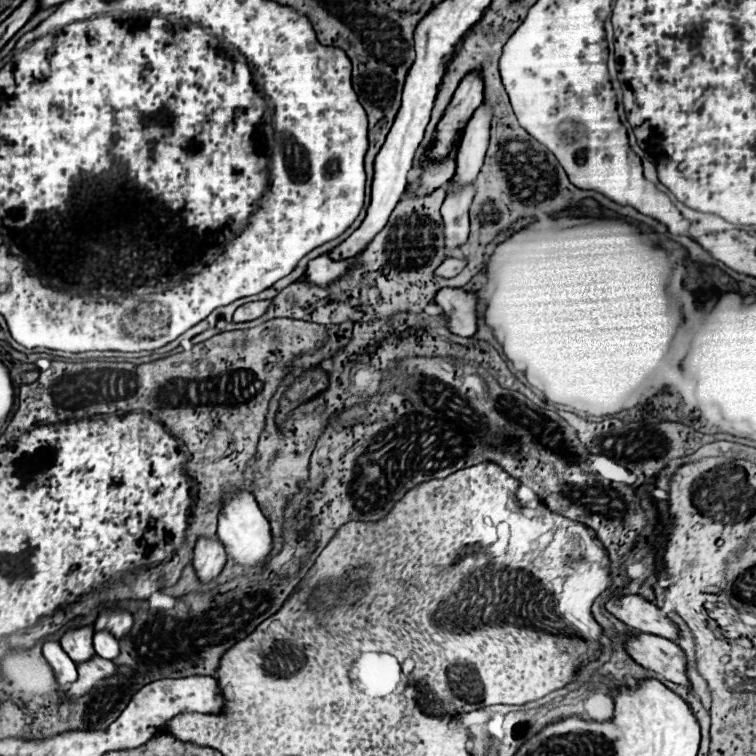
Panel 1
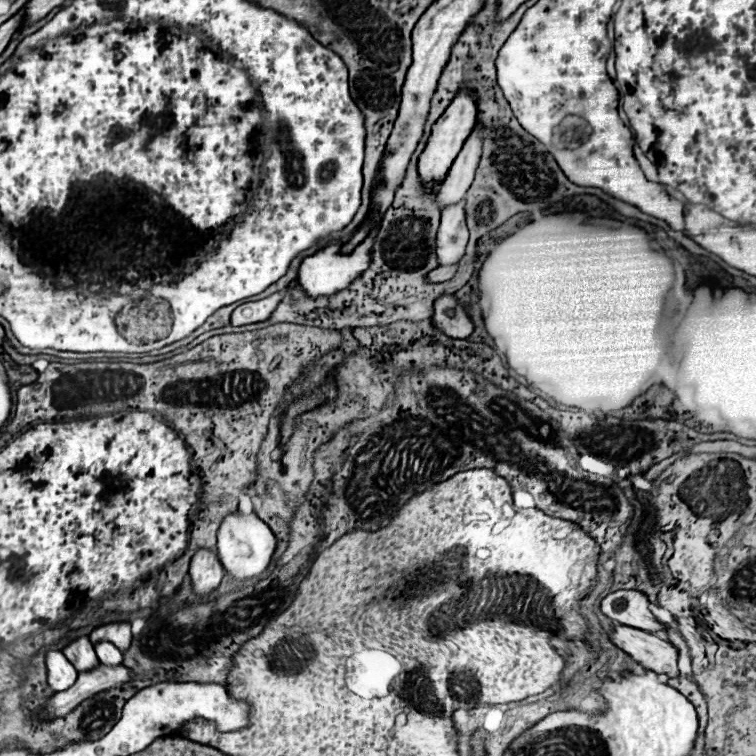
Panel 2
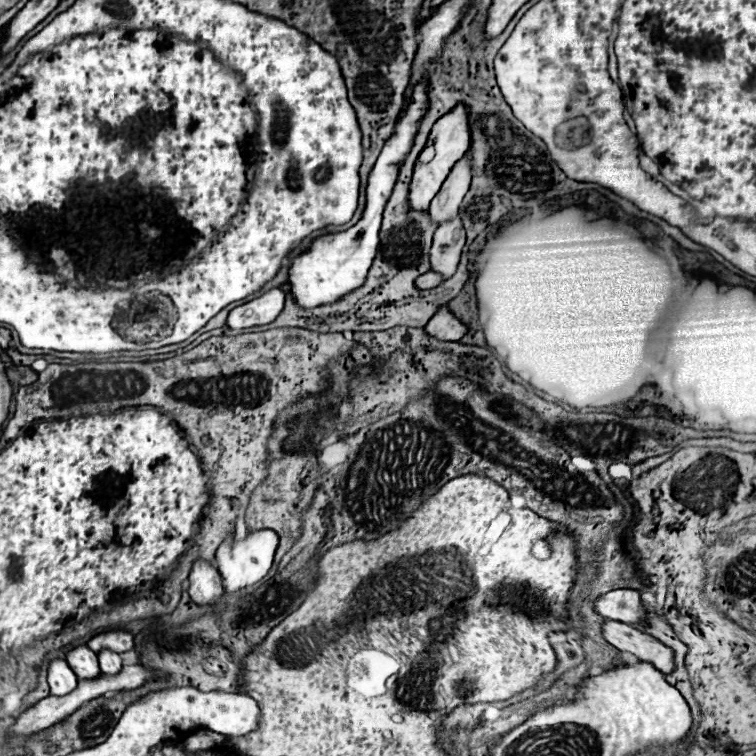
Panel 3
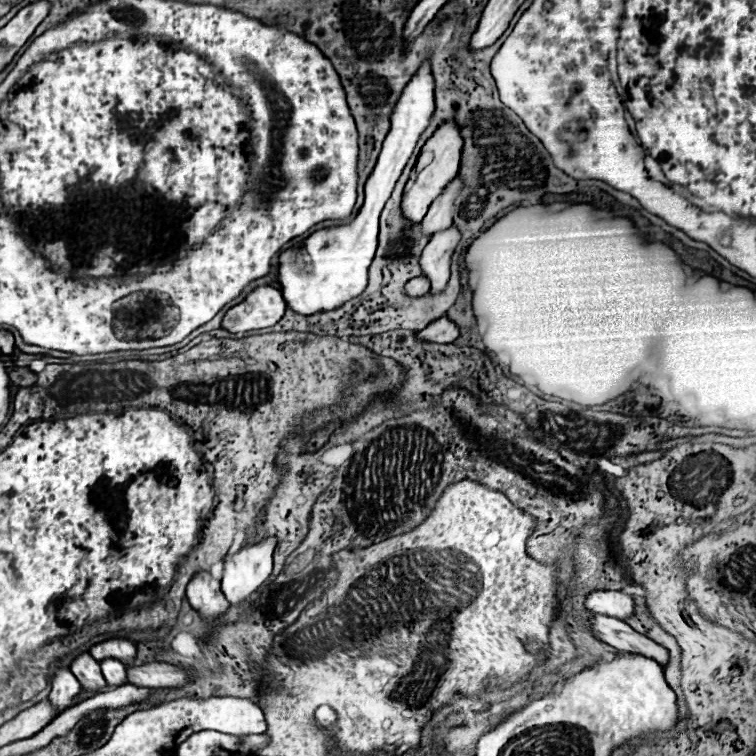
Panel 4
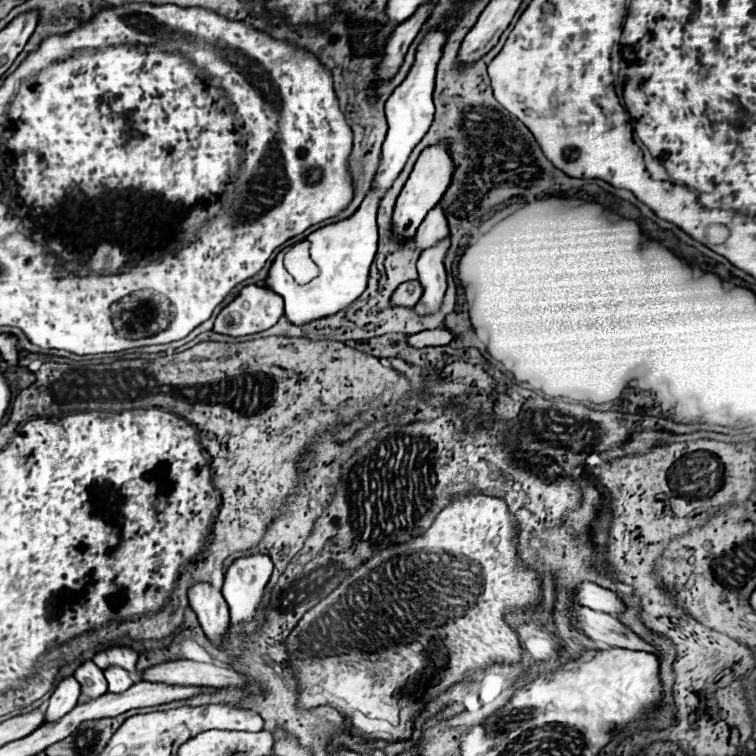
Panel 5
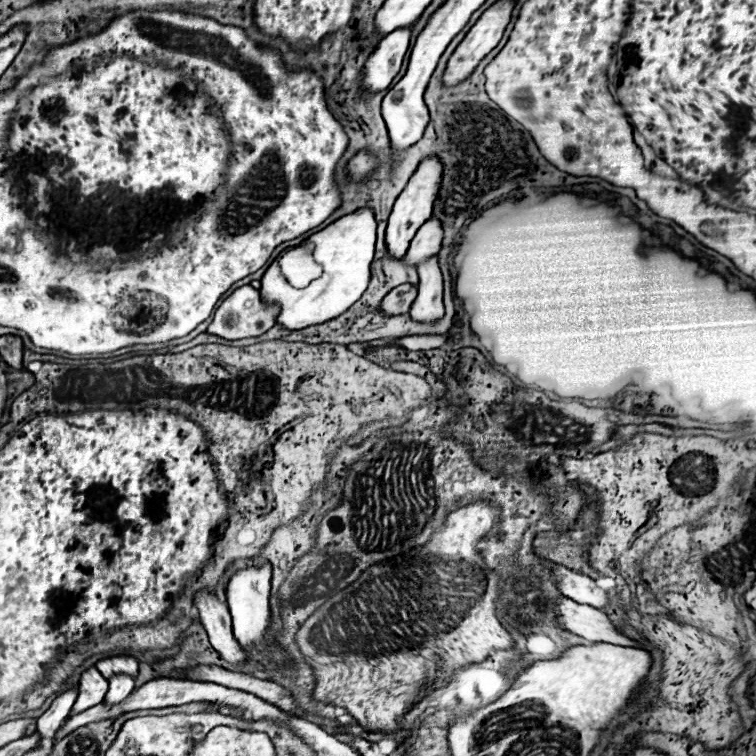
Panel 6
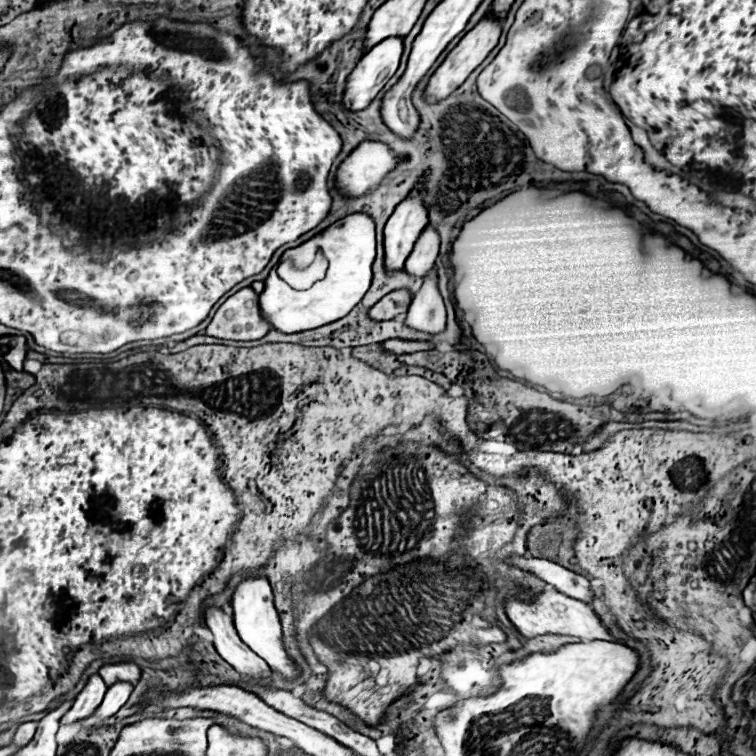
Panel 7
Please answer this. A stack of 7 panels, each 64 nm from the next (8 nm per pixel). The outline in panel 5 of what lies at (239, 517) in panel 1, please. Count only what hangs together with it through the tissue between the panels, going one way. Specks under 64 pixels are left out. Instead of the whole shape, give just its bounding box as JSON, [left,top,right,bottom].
[222,554,272,630]

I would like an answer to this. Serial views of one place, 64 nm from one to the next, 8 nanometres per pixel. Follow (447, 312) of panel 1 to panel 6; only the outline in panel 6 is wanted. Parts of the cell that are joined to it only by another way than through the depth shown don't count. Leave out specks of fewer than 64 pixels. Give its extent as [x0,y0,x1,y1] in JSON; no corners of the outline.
[398,334,448,350]

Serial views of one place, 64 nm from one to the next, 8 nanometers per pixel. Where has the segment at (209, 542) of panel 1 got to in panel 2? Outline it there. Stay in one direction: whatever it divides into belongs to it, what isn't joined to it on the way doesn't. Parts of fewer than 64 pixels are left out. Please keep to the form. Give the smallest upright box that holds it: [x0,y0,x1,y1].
[190,548,224,596]

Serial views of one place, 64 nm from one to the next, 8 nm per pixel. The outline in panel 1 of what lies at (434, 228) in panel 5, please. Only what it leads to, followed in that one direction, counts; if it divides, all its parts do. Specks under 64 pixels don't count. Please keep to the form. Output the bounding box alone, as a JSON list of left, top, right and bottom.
[454,102,494,184]

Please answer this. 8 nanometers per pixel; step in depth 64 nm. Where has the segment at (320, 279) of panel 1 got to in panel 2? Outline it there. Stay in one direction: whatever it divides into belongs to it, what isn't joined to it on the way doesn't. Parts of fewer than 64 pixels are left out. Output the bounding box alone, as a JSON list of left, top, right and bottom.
[298,228,378,296]

